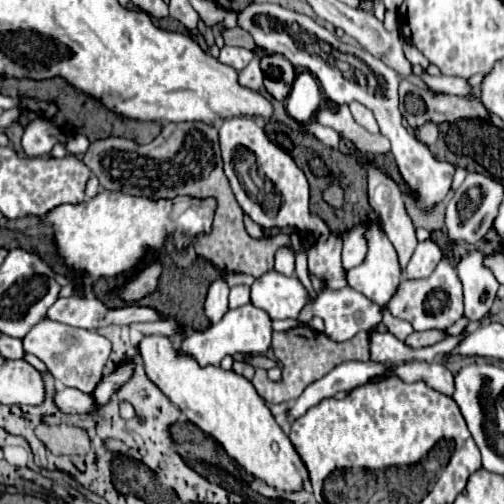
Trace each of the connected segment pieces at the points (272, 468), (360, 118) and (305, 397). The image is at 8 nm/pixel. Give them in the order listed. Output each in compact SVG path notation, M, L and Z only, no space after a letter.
M143 336L139 352L149 380L203 432L213 436L225 452L237 460L245 472L267 482L278 491L293 492L303 486L307 470L295 452L291 440L281 432L265 400L257 394L253 384L233 370L219 366L201 368L193 356L177 352L167 336Z
M351 102L349 104L349 108L351 108L351 114L353 114L353 118L367 130L367 132L371 132L371 134L377 134L379 132L379 126L377 126L377 120L373 118L373 114L371 114L371 110L367 110L363 104L359 104L359 102Z
M345 362L333 368L327 376L313 382L289 408L289 420L297 420L303 416L311 406L319 404L325 398L331 398L337 392L351 392L361 384L369 384L375 378L393 378L395 364L389 362Z

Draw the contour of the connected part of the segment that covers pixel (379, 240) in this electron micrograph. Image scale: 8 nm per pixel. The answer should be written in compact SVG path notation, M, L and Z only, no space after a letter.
M369 222L367 224L367 240L368 250L365 260L359 266L347 270L345 272L345 280L347 280L347 284L351 288L355 288L363 296L367 296L369 300L373 300L375 304L385 308L387 302L391 300L391 296L395 294L399 282L401 282L401 266L399 266L399 260L397 260L397 254L393 250L391 242L387 240L383 228L377 222Z

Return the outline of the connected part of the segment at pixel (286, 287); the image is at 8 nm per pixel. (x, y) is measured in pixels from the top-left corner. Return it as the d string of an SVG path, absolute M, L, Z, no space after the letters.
M275 270L263 274L251 286L251 302L257 308L263 308L273 320L287 320L287 318L297 320L301 310L307 306L309 300L311 300L311 296L309 296L307 288L301 284L301 280L297 276L283 276L279 272L275 272Z

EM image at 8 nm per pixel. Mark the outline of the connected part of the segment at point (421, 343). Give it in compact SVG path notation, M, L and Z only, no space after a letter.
M425 330L425 332L413 332L405 344L411 346L411 348L427 348L427 346L433 346L437 344L439 340L443 340L445 334L441 330Z

